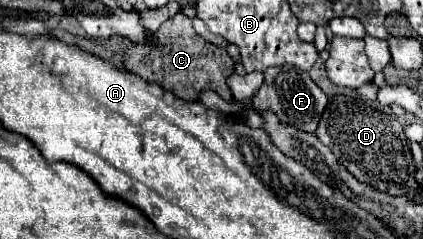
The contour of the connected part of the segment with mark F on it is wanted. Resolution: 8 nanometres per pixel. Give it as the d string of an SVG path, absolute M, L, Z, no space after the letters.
M290 64L268 68L264 72L264 84L252 100L252 108L256 112L272 110L284 124L296 126L304 132L314 132L316 130L318 120L320 120L326 104L328 104L326 94L314 84L310 74L304 72L304 70L298 70L296 66L290 66Z

